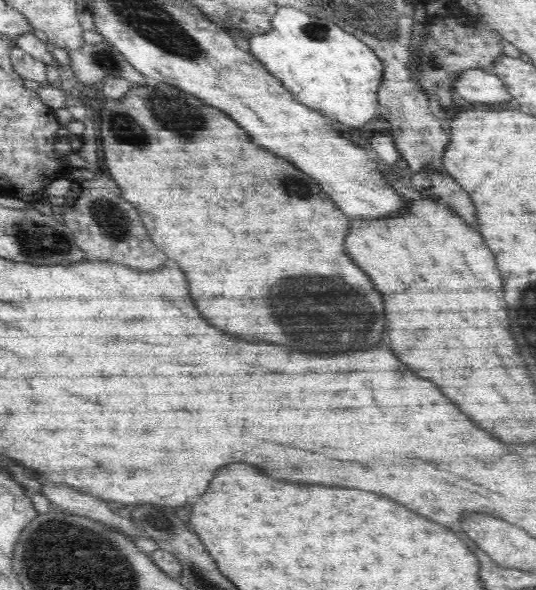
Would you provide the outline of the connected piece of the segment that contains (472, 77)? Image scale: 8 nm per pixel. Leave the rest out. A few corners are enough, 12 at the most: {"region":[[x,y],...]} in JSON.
{"region":[[464,70],[455,94],[467,102],[514,103],[494,72]]}

